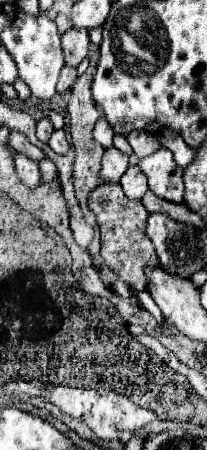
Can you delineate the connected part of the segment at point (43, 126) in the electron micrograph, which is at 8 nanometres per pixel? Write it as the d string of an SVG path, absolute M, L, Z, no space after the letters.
M42 117L42 119L38 121L38 125L36 125L36 137L38 137L40 141L48 143L52 129L54 129L54 127L52 127L52 121L50 121L48 117Z

